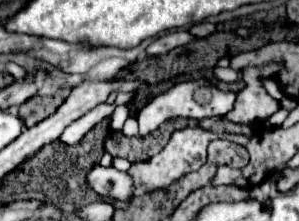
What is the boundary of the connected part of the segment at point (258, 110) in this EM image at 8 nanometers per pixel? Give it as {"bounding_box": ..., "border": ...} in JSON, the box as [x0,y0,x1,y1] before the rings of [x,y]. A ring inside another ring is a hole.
{"bounding_box":[226,63,282,125],"border":[[[268,63],[266,67],[256,67],[256,69],[250,67],[242,71],[246,87],[238,93],[234,111],[230,111],[230,115],[226,117],[232,123],[244,123],[244,125],[252,125],[252,123],[270,119],[278,111],[280,103],[266,93],[266,89],[260,85],[260,77],[274,77],[280,69],[282,65]]]}

